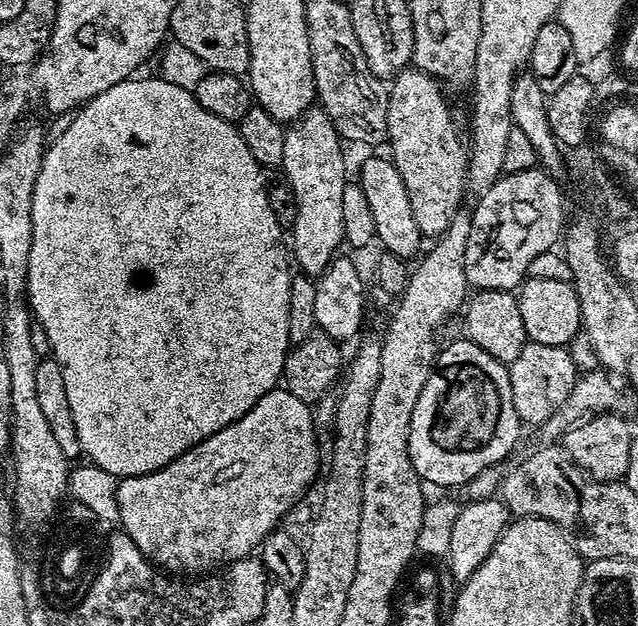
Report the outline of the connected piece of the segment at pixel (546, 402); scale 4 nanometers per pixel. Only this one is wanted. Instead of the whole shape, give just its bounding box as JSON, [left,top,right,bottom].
[507,342,577,426]

